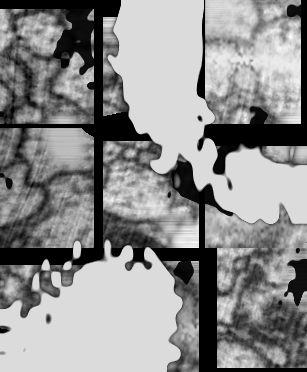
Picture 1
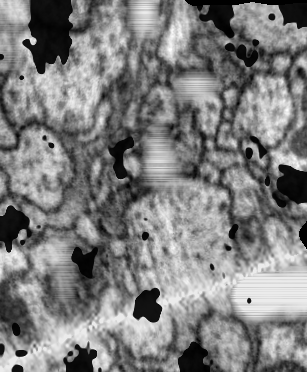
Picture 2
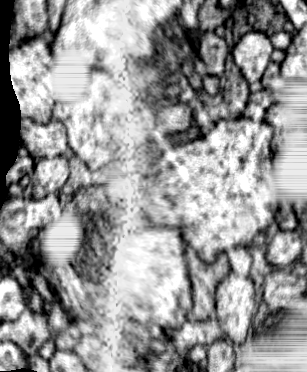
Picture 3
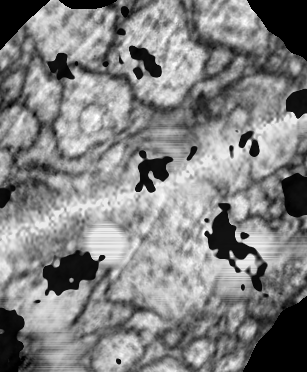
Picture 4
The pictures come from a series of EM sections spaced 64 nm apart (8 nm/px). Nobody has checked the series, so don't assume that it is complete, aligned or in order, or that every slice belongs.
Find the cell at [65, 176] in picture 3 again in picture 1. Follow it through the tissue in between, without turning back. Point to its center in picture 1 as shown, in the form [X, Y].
[40, 33]

